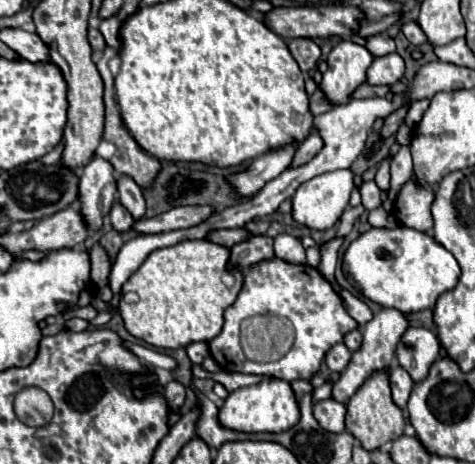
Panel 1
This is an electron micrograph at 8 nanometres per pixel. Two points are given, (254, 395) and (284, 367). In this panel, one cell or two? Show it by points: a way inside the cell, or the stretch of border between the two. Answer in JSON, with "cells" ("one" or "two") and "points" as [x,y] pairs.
{"cells":"two","points":[[268,377],[280,378],[281,380],[286,380],[290,383]]}

